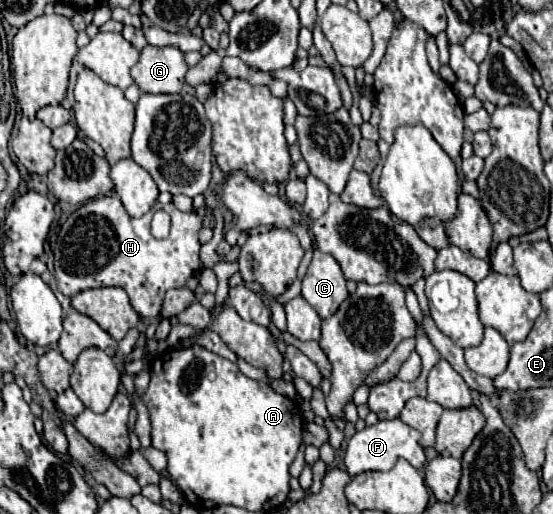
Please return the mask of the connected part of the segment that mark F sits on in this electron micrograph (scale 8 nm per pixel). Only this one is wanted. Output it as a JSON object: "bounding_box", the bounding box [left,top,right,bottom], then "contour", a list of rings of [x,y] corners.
{"bounding_box":[344,418,426,476],"contour":[[[400,418],[380,420],[374,426],[366,426],[362,432],[356,432],[348,442],[346,456],[344,456],[346,470],[350,476],[358,476],[360,472],[368,472],[368,470],[392,470],[398,458],[408,460],[414,468],[420,470],[426,464],[426,454],[418,444],[418,438],[420,434],[408,424],[404,424]]]}

